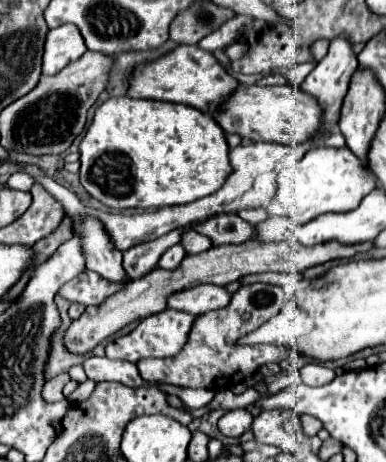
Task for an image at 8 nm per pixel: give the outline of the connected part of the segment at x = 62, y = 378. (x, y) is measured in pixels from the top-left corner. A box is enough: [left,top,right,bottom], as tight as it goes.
[42,373,69,403]

